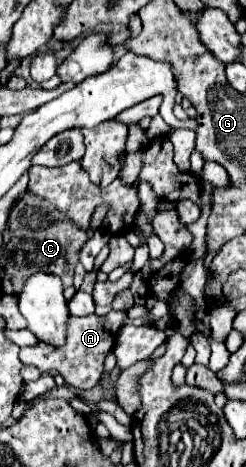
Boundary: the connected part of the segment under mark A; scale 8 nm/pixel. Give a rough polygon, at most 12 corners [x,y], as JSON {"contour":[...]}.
{"contour":[[124,311],[70,317],[62,347],[20,349],[20,361],[92,389]]}

